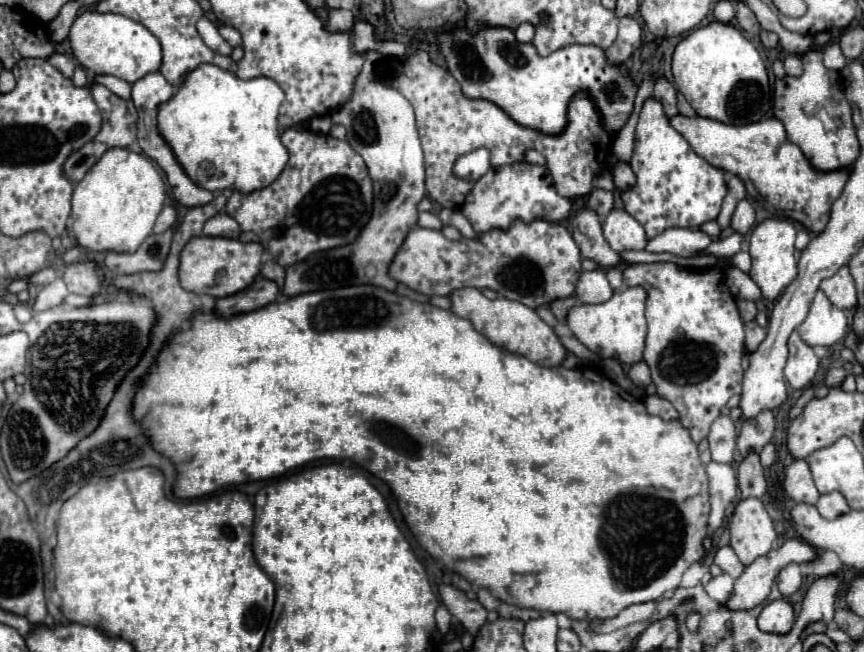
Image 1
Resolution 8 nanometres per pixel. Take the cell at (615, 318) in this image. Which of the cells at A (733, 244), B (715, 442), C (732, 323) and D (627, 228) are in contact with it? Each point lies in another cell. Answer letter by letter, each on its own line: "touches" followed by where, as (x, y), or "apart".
A: apart
B: apart
C: touches (644, 314)
D: apart

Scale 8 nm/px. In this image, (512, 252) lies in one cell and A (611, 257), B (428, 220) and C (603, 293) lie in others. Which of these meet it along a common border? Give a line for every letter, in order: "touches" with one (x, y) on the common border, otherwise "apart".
A: touches (575, 243)
B: touches (427, 228)
C: touches (576, 282)

